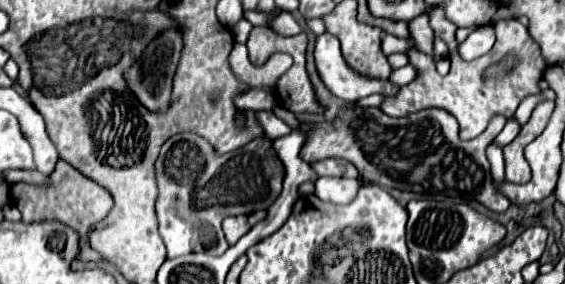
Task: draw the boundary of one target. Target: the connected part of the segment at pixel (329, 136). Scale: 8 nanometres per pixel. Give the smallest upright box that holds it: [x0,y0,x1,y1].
[301,105,511,213]

